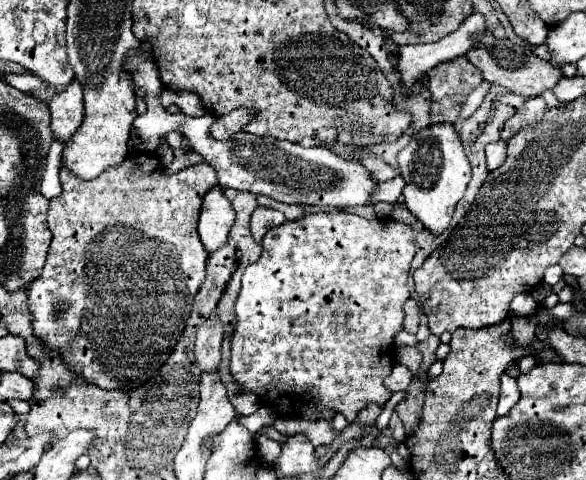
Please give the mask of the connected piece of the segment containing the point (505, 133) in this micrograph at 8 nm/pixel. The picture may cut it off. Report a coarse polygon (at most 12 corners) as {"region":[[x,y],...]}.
{"region":[[542,96],[528,98],[500,136],[510,140],[520,128],[540,122],[546,102]]}

